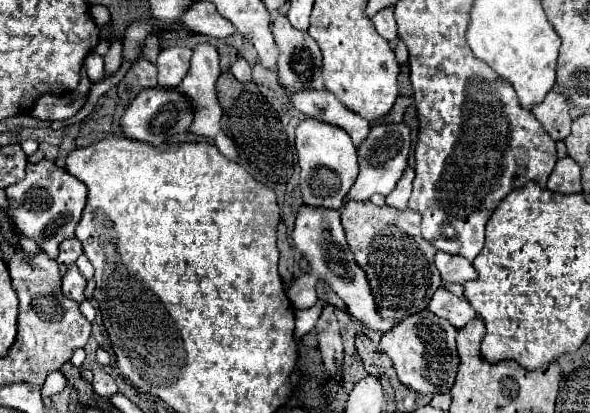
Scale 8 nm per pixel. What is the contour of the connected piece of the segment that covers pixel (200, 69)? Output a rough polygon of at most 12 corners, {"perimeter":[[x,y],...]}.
{"perimeter":[[208,43],[196,45],[188,75],[176,87],[196,107],[190,133],[212,137],[238,161],[238,149],[220,129],[216,101],[220,57]]}

